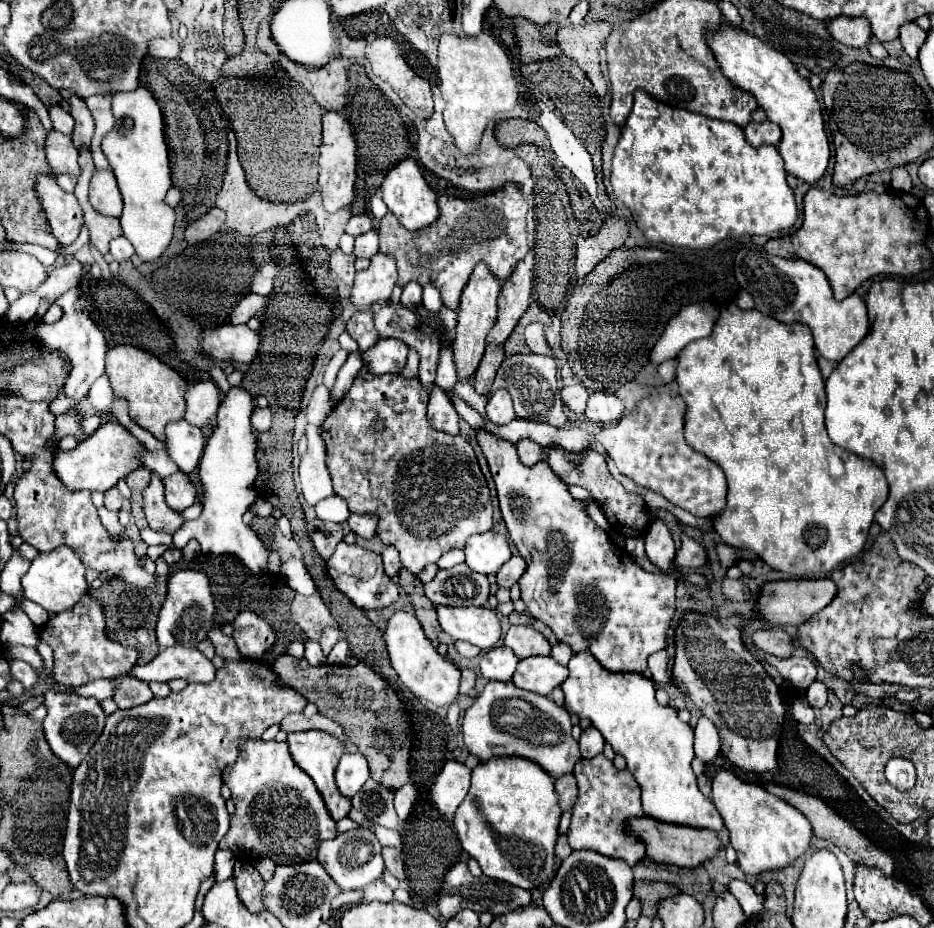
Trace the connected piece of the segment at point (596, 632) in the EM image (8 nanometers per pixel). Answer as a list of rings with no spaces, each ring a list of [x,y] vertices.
[[[476,430],[476,438],[490,464],[508,534],[528,564],[526,574],[518,582],[522,602],[526,604],[528,612],[536,620],[548,624],[560,642],[568,644],[574,652],[590,652],[606,670],[650,676],[646,666],[648,656],[666,648],[668,644],[666,632],[676,610],[676,580],[672,576],[656,576],[642,570],[624,548],[620,550],[618,544],[606,536],[606,530],[598,528],[592,518],[580,510],[580,500],[570,496],[568,486],[556,478],[556,474],[552,474],[548,462],[542,460],[528,468],[518,460],[516,446],[512,442],[482,430]]]

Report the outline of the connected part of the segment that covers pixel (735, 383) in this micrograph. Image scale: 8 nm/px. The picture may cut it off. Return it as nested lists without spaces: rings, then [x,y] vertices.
[[[728,304],[720,312],[720,318],[714,324],[712,334],[708,338],[702,338],[700,342],[690,342],[678,354],[678,360],[680,362],[678,362],[678,370],[676,370],[676,380],[678,380],[678,386],[680,386],[680,396],[688,404],[686,428],[684,428],[686,442],[694,450],[698,450],[698,452],[706,454],[708,458],[712,458],[714,462],[718,462],[720,468],[724,470],[726,478],[728,478],[728,506],[714,520],[714,530],[718,532],[722,542],[728,544],[728,546],[734,546],[734,548],[754,552],[768,566],[772,566],[780,572],[786,572],[790,576],[812,576],[812,578],[828,574],[840,562],[860,554],[860,550],[866,544],[868,530],[870,530],[870,524],[874,520],[874,514],[884,504],[884,500],[888,496],[888,482],[886,482],[882,470],[874,462],[870,462],[866,458],[860,460],[860,456],[838,448],[828,438],[826,426],[824,426],[826,390],[824,390],[824,380],[822,380],[822,374],[820,374],[816,358],[814,358],[814,338],[812,338],[808,326],[804,326],[804,324],[780,324],[774,318],[764,318],[764,314],[760,314],[758,310],[740,310],[736,304]]]

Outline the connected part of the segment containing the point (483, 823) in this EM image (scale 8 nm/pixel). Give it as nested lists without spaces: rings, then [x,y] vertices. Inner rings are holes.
[[[492,758],[492,762],[478,764],[472,770],[472,784],[470,784],[470,790],[468,790],[464,802],[456,810],[454,826],[456,826],[458,840],[460,840],[462,848],[480,864],[480,868],[484,870],[486,876],[508,882],[508,884],[514,884],[514,886],[520,886],[524,890],[532,890],[532,888],[544,890],[546,884],[554,876],[554,844],[558,840],[558,820],[560,820],[560,806],[558,806],[558,796],[554,792],[554,782],[552,782],[552,778],[548,778],[548,774],[544,774],[544,770],[540,770],[540,766],[536,766],[534,762],[524,762],[522,758]]]

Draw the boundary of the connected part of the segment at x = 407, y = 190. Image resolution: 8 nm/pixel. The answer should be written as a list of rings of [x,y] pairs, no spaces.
[[[406,158],[400,164],[396,164],[384,178],[382,186],[380,186],[382,198],[388,206],[388,210],[400,220],[400,224],[408,230],[422,230],[426,226],[430,226],[436,218],[438,218],[438,206],[436,206],[436,194],[430,190],[430,186],[426,184],[420,166],[412,160]]]

